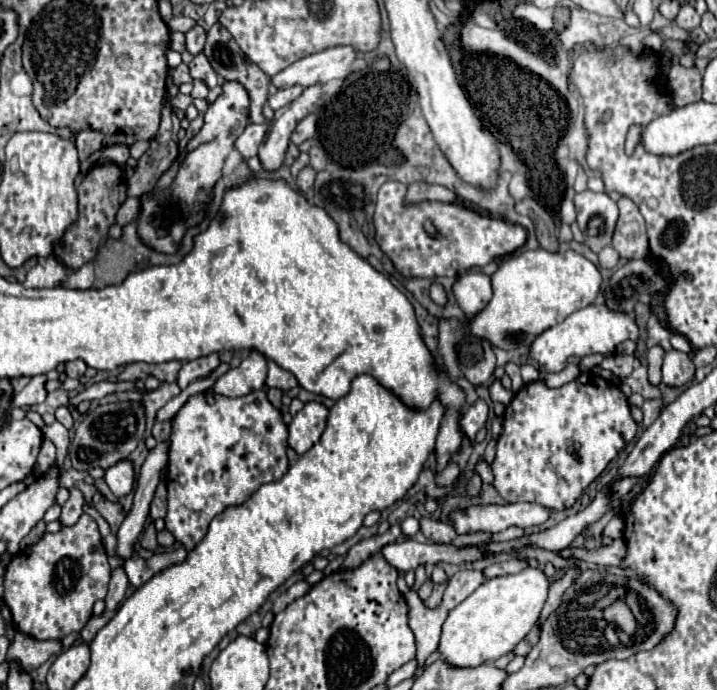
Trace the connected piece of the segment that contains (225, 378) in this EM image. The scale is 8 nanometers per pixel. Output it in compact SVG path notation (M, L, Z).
M252 349L250 355L236 369L230 369L216 381L212 391L226 397L240 397L260 389L264 381L266 381L266 357L260 351Z

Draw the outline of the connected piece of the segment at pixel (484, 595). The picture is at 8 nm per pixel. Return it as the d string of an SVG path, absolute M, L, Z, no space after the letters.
M538 567L484 581L448 613L436 651L452 667L478 667L486 661L496 661L510 653L534 627L548 597L548 587L548 577Z

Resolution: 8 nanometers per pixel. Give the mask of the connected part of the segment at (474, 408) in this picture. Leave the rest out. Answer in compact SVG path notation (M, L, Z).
M478 399L474 405L468 407L468 411L460 419L460 425L462 425L464 435L470 441L474 441L476 433L486 425L486 419L488 419L488 405L486 405L484 399Z

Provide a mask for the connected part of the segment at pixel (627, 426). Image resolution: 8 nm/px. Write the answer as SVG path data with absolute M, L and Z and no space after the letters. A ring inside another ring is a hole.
M584 371L562 387L548 387L544 381L526 383L510 401L504 413L504 427L498 437L496 457L492 463L494 487L506 503L530 501L546 509L562 511L576 503L582 491L606 469L618 451L634 439L638 431L630 415L630 403L618 385L598 377L596 371Z

